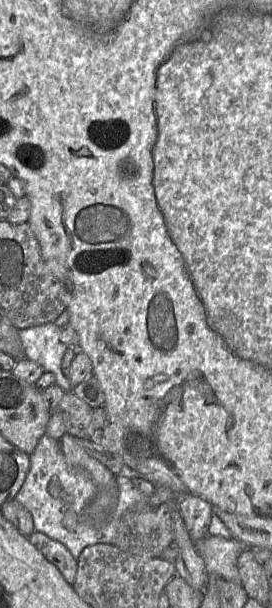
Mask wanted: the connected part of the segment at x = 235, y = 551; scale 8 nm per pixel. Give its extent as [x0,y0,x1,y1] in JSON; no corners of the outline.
[195,536,249,585]

